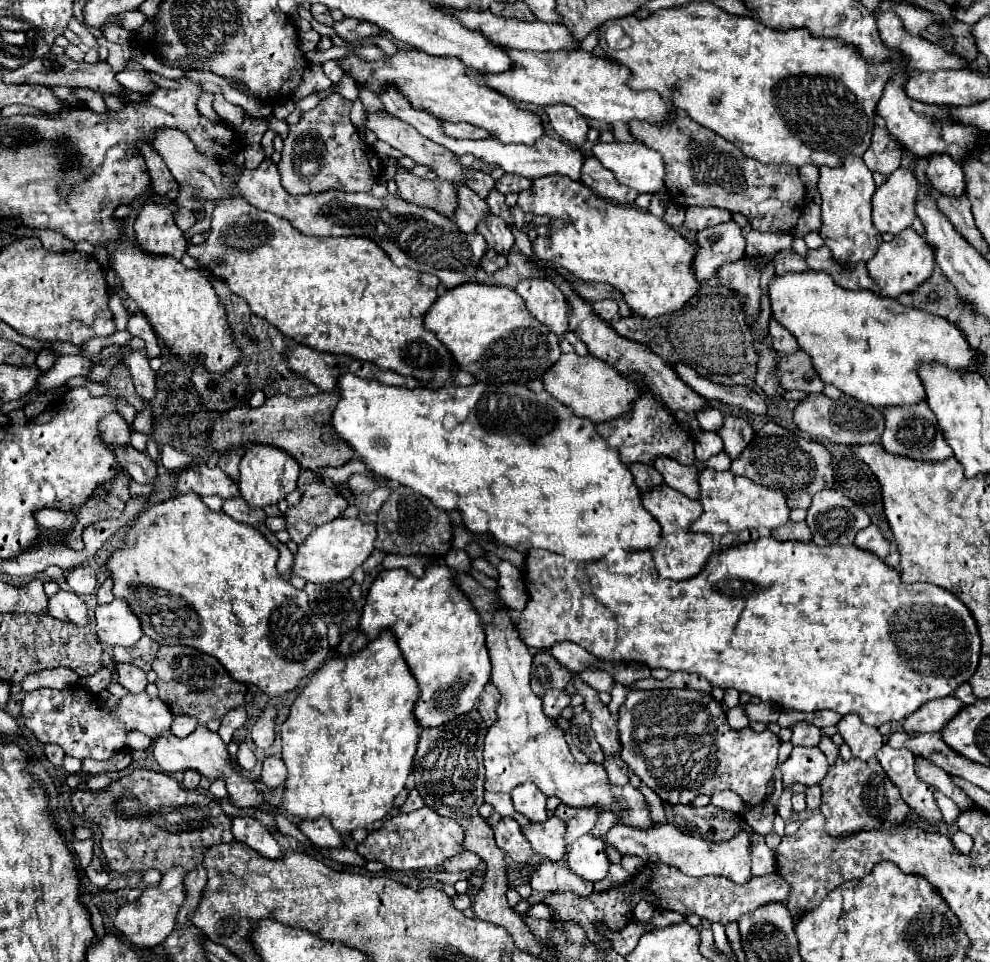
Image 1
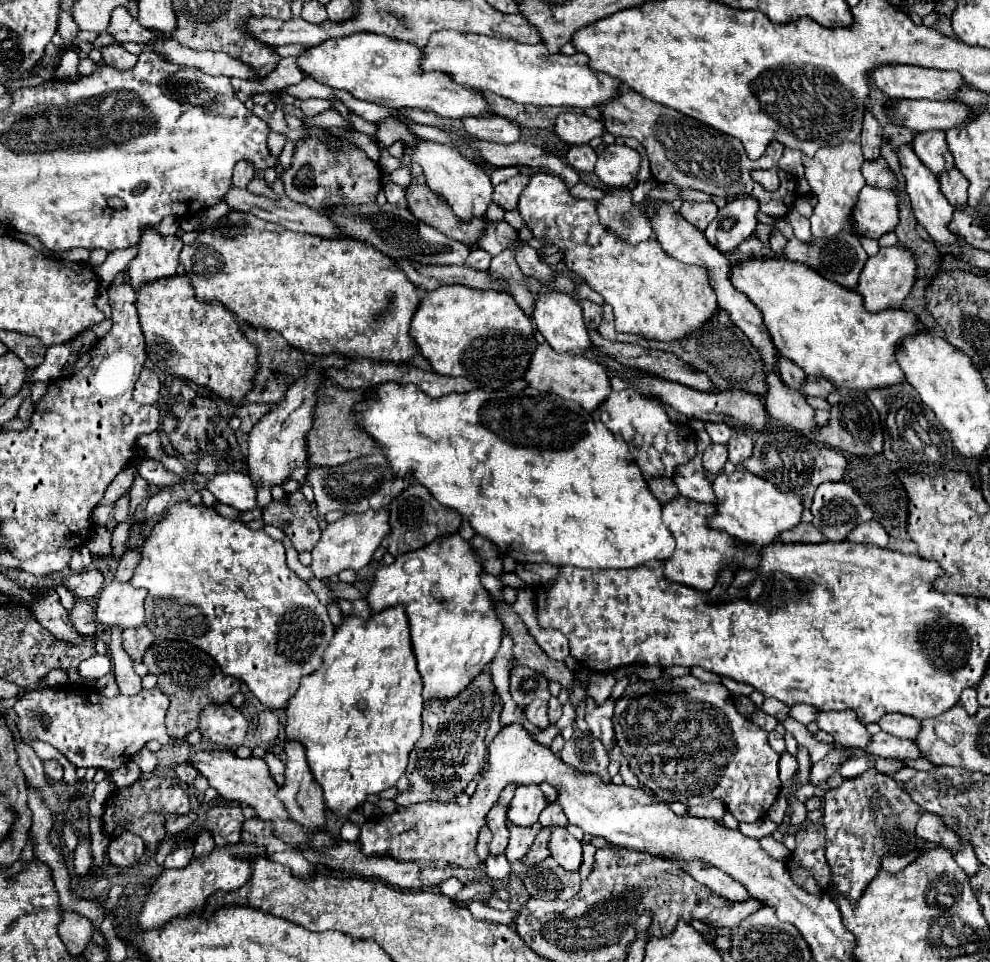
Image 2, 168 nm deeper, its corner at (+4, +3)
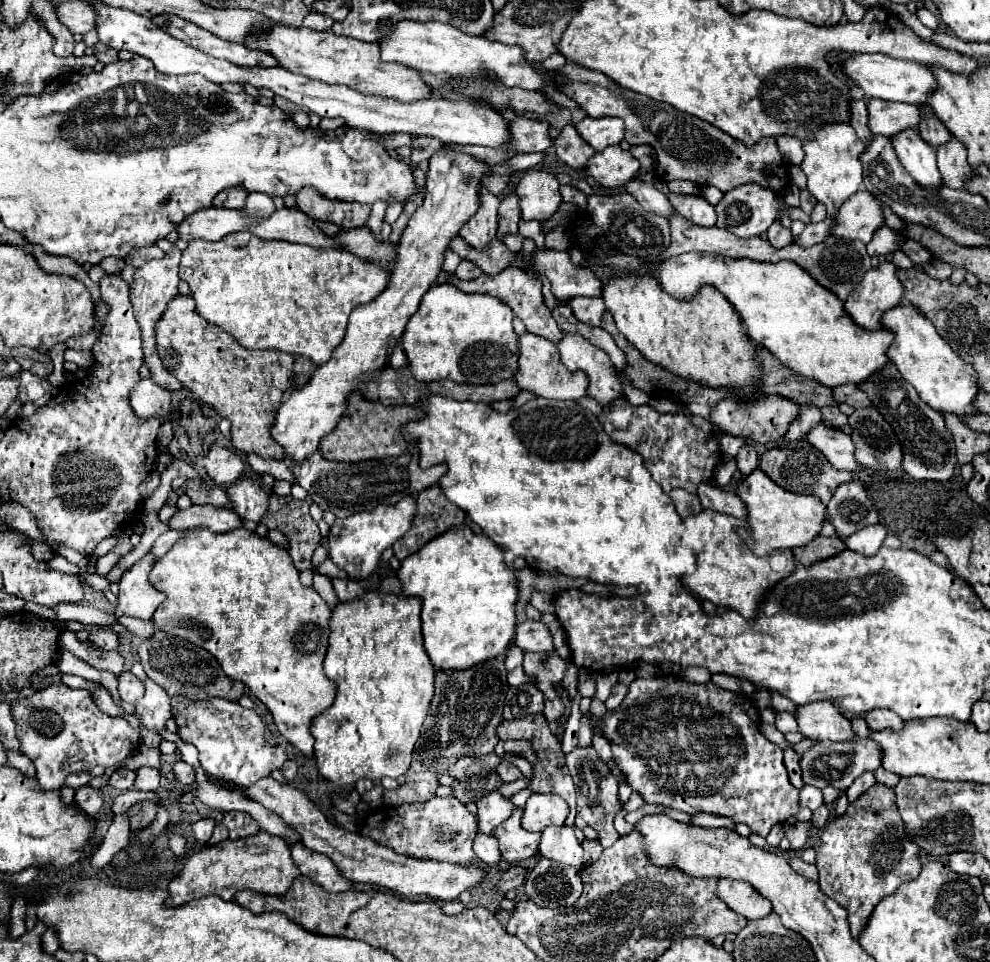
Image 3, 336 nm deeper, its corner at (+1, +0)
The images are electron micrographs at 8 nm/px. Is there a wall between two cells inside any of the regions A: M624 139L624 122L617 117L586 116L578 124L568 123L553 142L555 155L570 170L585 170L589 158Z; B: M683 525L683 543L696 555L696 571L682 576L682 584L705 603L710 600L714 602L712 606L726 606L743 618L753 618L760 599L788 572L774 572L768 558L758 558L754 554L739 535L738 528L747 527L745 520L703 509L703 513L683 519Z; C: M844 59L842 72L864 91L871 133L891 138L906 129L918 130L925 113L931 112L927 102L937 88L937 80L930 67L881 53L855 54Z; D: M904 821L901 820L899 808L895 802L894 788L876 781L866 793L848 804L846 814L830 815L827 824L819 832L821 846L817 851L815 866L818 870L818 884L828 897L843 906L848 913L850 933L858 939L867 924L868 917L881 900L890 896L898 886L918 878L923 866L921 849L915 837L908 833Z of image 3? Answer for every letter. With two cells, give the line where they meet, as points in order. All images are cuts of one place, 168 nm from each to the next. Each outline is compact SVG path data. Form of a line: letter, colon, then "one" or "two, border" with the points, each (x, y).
A: two, border (573, 124), (577, 133), (595, 152)
B: one
C: two, border (866, 100), (877, 97), (882, 100), (926, 105)
D: one

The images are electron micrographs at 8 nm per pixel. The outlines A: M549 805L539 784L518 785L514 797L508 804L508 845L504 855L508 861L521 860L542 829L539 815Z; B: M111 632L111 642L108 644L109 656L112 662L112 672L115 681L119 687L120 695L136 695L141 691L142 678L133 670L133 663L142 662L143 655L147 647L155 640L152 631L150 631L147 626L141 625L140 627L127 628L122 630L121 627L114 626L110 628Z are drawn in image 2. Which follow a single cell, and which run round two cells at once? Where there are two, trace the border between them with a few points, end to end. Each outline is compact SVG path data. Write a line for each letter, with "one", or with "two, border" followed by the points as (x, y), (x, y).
A: two, border (508, 821), (510, 820), (520, 826), (529, 826), (538, 822)
B: two, border (123, 630), (121, 633), (122, 646), (134, 660)

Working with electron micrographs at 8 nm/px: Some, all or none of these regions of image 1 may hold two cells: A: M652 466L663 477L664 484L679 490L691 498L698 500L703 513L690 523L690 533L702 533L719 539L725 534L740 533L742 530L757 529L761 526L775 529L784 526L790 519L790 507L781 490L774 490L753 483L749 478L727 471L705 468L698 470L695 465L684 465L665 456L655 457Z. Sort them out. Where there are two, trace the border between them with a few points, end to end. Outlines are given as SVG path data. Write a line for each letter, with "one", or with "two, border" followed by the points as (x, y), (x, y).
A: two, border (700, 471), (695, 475), (695, 482), (699, 490), (698, 499)

